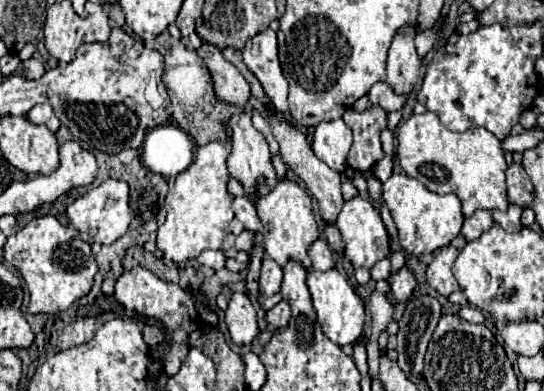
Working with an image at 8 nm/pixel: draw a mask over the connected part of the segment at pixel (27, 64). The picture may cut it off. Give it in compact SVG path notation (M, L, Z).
M35 57L23 61L23 69L25 69L27 79L39 79L45 73L45 67L43 67L41 59L35 59Z

